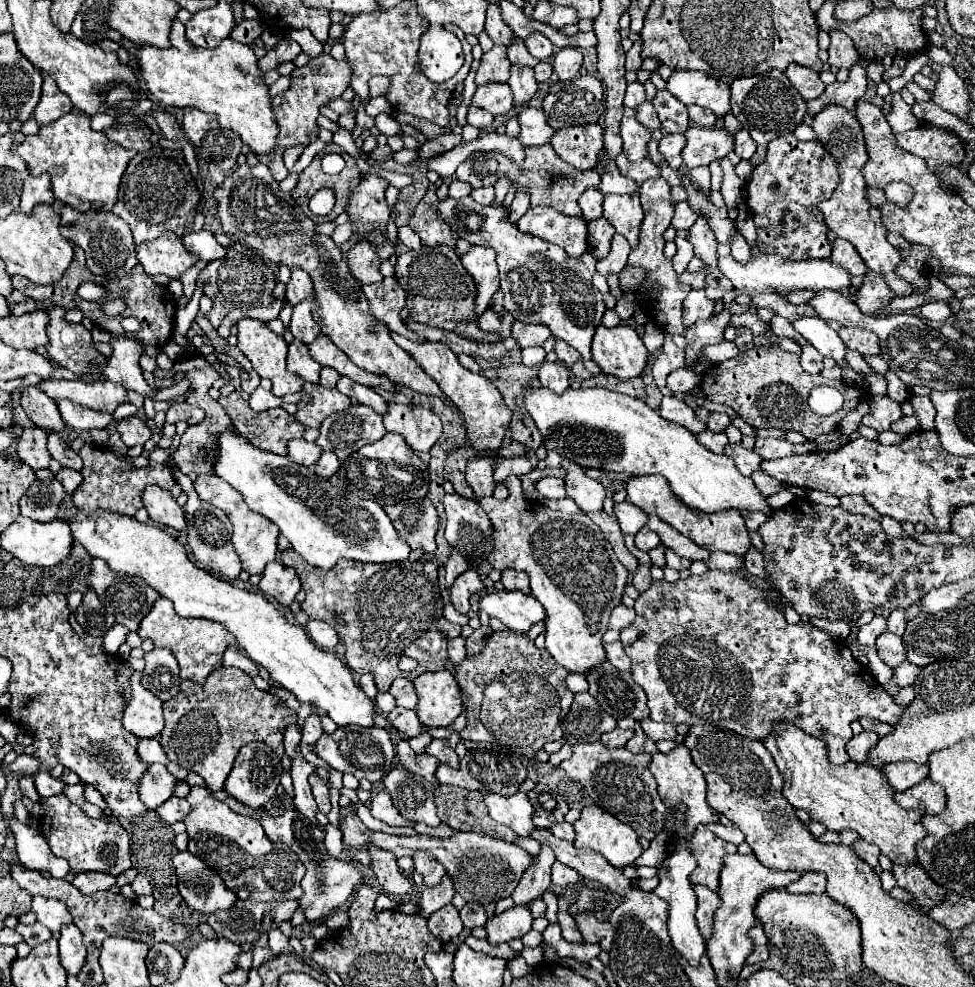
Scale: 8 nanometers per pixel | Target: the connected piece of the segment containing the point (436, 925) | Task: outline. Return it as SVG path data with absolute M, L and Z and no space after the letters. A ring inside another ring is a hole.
M448 903L446 907L442 907L440 911L432 913L428 917L428 929L440 939L440 941L456 941L464 929L458 909Z

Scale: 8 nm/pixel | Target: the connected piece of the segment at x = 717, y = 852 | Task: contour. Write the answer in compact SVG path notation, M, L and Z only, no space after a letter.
M698 825L696 833L688 841L688 849L696 859L696 869L690 873L690 883L718 891L722 857L726 853L736 853L736 845L718 839L706 825Z

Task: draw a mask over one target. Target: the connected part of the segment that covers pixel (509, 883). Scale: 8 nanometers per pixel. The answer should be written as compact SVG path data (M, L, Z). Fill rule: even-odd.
M356 813L340 819L340 827L342 827L346 847L364 849L368 845L380 845L380 849L386 849L386 851L394 853L396 857L412 855L414 851L420 851L420 849L432 853L446 867L448 875L454 881L456 893L460 893L466 901L480 903L480 905L496 903L496 901L508 897L516 889L522 873L534 861L534 857L530 853L526 853L522 847L494 839L490 835L482 835L482 833L454 833L448 839L438 839L438 837L430 837L430 835L398 837L398 835L390 835L390 833L368 831Z

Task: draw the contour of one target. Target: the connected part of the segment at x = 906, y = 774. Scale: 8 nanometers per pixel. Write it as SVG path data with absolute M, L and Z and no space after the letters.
M898 761L898 763L884 765L882 771L886 773L886 781L894 791L906 791L928 775L928 765L918 765L912 761Z

